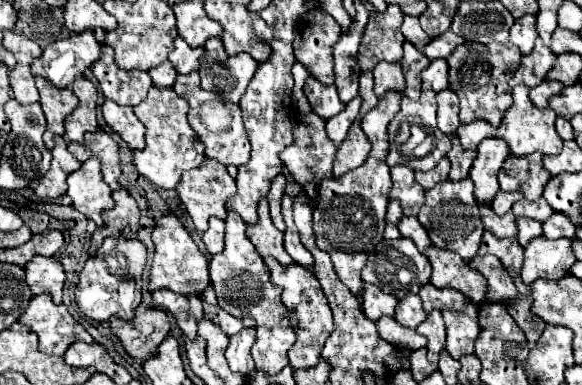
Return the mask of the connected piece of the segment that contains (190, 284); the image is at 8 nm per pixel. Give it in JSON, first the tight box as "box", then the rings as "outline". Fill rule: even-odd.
{"box":[148,213,210,295],"outline":[[[168,213],[156,221],[152,231],[152,241],[156,245],[156,251],[154,251],[154,261],[150,269],[150,283],[148,283],[150,291],[170,289],[180,295],[200,295],[208,287],[210,283],[208,259],[192,241],[190,233],[184,229],[182,221],[176,215]]]}

